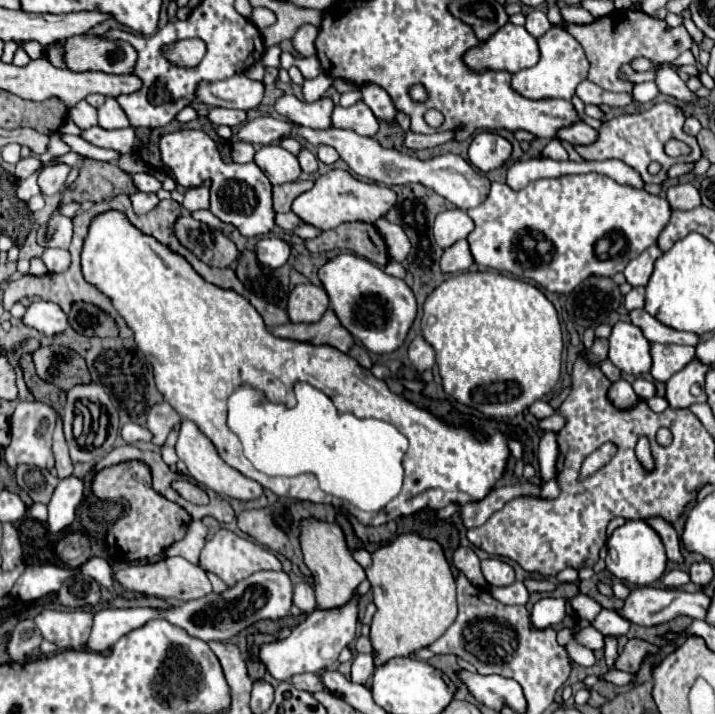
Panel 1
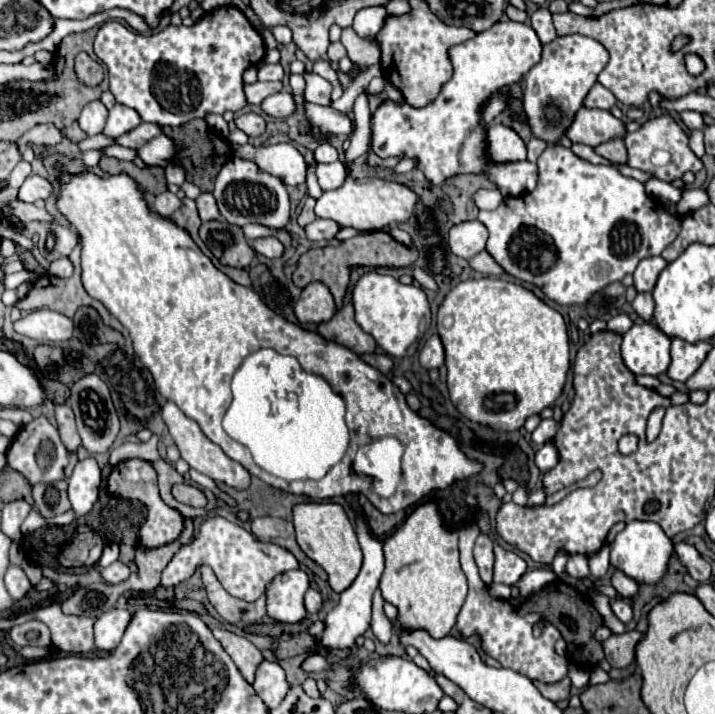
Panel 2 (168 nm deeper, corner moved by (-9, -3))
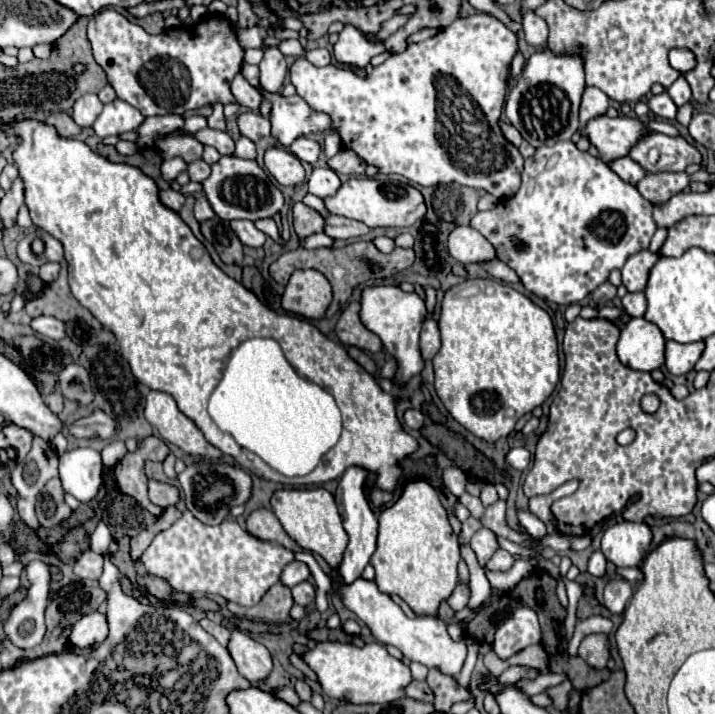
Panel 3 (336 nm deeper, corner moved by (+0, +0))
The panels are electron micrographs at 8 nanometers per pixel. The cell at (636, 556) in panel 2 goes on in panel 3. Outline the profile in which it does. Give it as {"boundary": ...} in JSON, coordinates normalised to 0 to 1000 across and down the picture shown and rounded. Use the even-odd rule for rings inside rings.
{"boundary":[[[867,730],[848,738],[842,749],[842,775],[862,794],[892,794],[912,761],[903,732]]]}

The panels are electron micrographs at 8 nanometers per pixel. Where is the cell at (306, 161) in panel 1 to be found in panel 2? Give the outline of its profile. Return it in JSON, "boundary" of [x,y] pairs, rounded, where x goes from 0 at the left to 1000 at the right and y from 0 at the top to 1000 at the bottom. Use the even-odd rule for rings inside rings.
{"boundary":[[[474,224],[463,227],[463,230],[443,230],[443,249],[446,249],[446,261],[452,266],[474,263],[483,252],[483,235]]]}

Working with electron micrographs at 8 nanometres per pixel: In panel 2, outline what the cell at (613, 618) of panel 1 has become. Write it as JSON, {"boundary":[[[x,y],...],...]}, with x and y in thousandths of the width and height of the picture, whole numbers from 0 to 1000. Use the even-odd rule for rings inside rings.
{"boundary":[[[857,840],[857,843],[855,843],[855,854],[860,857],[860,863],[863,863],[871,874],[877,874],[877,871],[885,868],[885,854],[883,854],[883,846],[880,846],[877,840]]]}

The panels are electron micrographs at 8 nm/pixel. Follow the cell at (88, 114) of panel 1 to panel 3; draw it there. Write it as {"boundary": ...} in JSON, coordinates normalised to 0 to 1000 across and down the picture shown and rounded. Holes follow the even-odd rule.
{"boundary":[[[123,130],[123,133],[115,133],[106,144],[103,144],[103,169],[112,175],[112,178],[129,178],[129,172],[134,169],[134,164],[140,161],[143,155],[143,144],[137,139],[137,133],[131,130]]]}

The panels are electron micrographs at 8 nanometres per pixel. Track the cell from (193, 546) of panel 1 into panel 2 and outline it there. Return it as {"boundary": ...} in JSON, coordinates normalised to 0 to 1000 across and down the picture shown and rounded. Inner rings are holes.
{"boundary":[[[281,793],[281,812],[290,826],[292,843],[301,849],[306,863],[317,868],[320,874],[334,871],[357,871],[371,863],[371,838],[362,838],[359,843],[343,843],[337,838],[326,838],[309,815],[303,815],[303,807],[292,793]]]}

